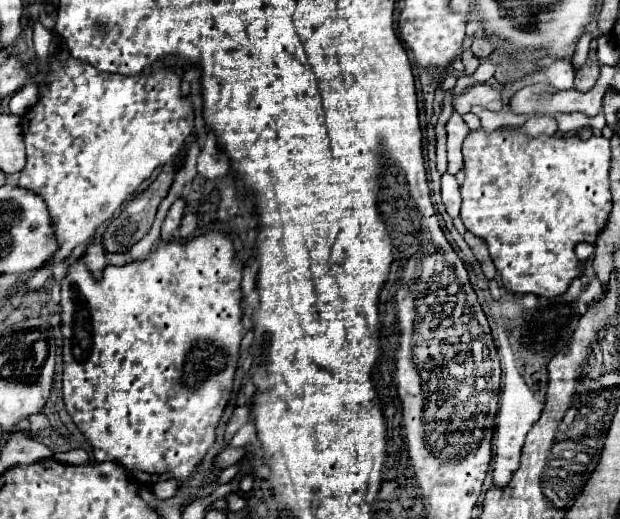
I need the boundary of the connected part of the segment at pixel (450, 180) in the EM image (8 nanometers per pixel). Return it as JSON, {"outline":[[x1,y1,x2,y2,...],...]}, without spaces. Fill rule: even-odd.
{"outline":[[444,173,442,175,442,203,446,207,446,213,454,219,460,215,460,191,454,175]]}

